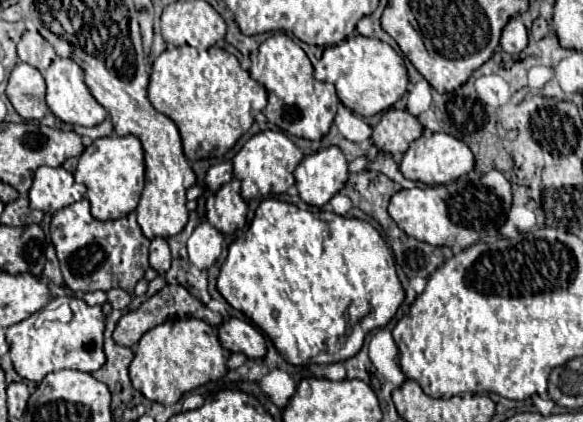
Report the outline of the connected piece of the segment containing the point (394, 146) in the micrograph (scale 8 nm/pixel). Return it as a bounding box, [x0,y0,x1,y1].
[372,108,422,154]

